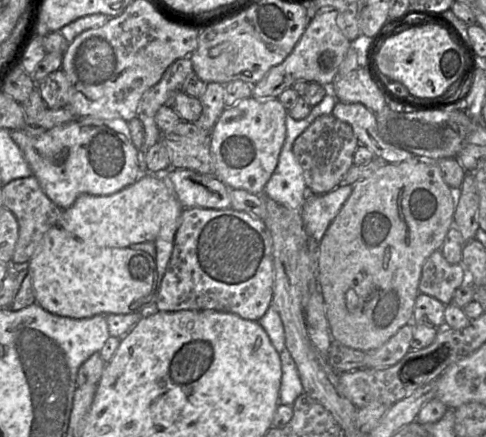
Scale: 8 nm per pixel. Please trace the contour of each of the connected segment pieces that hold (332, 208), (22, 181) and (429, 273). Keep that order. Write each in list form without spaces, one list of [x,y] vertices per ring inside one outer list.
[[[329,91],[324,98],[310,110],[307,117],[295,120],[289,113],[286,116],[286,136],[281,148],[277,166],[270,179],[265,185],[264,195],[274,201],[293,210],[300,210],[303,227],[309,237],[319,243],[326,232],[328,226],[335,218],[345,201],[350,196],[354,185],[339,185],[335,189],[325,194],[308,193],[308,188],[303,178],[303,170],[293,153],[293,143],[295,139],[319,116],[331,114],[337,99]]]
[[[33,175],[15,179],[3,185],[2,202],[3,207],[10,210],[18,222],[18,238],[11,261],[13,263],[29,262],[44,234],[55,225],[63,210],[46,196]]]
[[[436,250],[423,264],[418,290],[419,293],[434,297],[447,305],[451,302],[455,290],[467,280],[462,264],[450,264],[441,250]]]

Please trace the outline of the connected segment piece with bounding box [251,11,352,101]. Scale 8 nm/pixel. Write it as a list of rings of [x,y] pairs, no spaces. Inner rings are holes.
[[[336,11],[317,13],[286,59],[272,67],[258,83],[251,85],[251,96],[259,101],[277,99],[285,89],[290,88],[298,80],[316,82],[329,89],[352,45],[339,29],[336,18]]]

